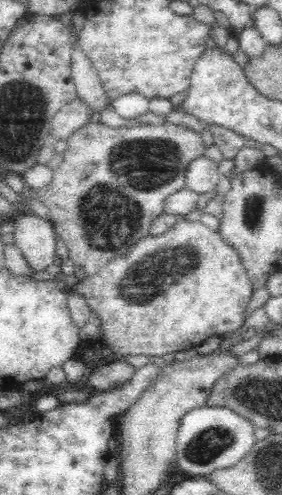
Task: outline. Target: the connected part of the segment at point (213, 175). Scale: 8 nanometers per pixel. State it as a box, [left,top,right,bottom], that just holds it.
[185,156,220,194]

